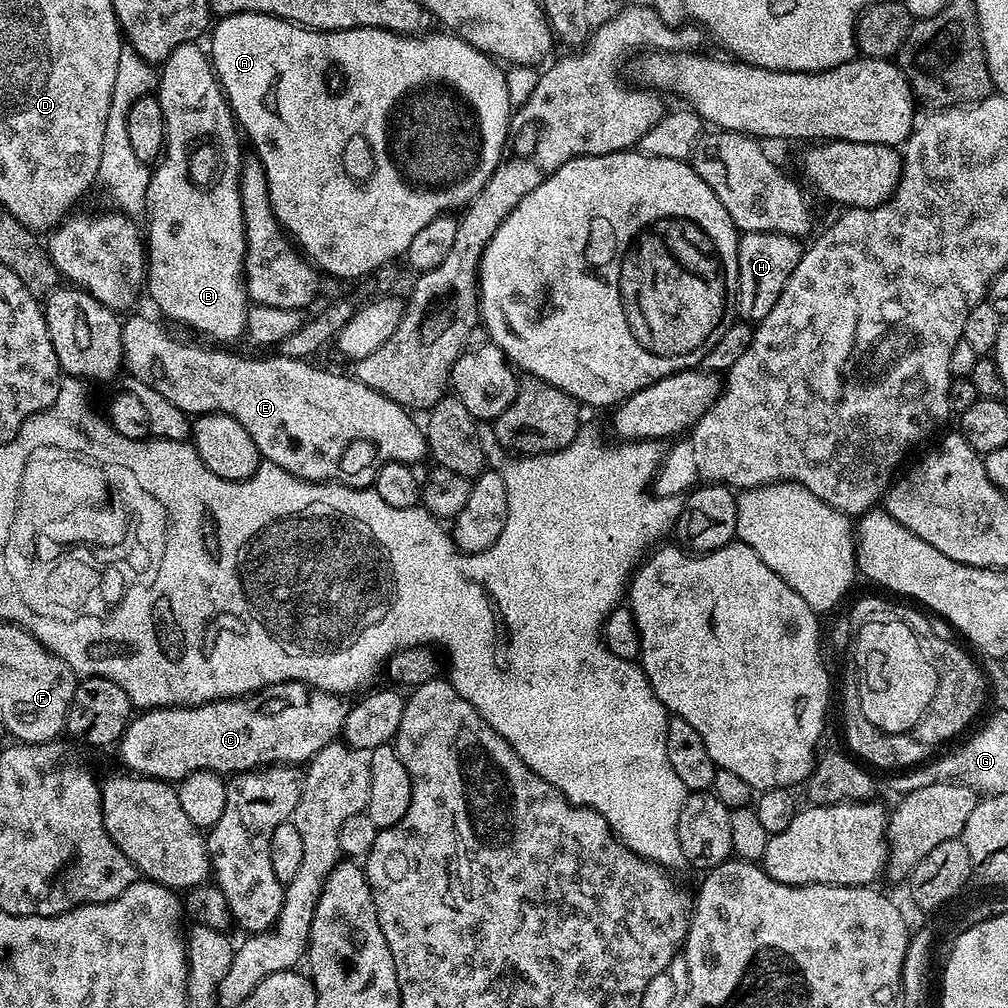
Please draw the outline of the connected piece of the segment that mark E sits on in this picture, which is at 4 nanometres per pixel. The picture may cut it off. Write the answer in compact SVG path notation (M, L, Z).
M129 315L122 324L122 350L124 351L123 367L129 372L132 380L140 380L146 386L150 386L154 390L158 390L158 394L162 394L162 398L174 402L174 406L181 408L183 412L189 414L207 414L209 412L221 412L230 418L234 418L234 422L242 422L242 430L246 430L246 434L250 434L250 438L254 438L254 446L258 446L261 457L267 463L274 466L282 466L282 470L286 470L290 474L294 474L303 480L310 480L313 484L326 484L335 482L345 484L351 488L372 488L376 480L376 475L382 470L386 463L404 463L411 466L418 465L423 456L429 455L428 437L425 429L420 428L411 420L409 409L404 408L398 402L394 402L390 398L386 398L378 390L370 390L355 375L348 374L343 376L340 372L323 372L320 368L315 368L312 362L304 358L293 358L291 356L282 356L273 354L273 356L256 356L251 360L248 356L234 356L230 352L219 352L219 347L208 346L212 348L199 348L196 344L183 344L180 340L168 336L168 332L156 320L151 320L148 316L132 316Z

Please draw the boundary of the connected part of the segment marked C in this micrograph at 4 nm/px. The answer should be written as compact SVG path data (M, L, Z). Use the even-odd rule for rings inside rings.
M287 680L285 684L270 684L243 698L212 700L195 708L149 708L128 721L118 749L129 773L169 782L179 782L189 772L235 774L267 766L304 766L341 735L346 711L344 700L343 695L312 688L301 680Z

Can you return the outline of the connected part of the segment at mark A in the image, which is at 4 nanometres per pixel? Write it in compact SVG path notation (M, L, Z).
M239 12L217 19L211 29L212 69L223 88L235 123L242 129L244 136L248 135L248 140L256 151L253 152L255 159L259 160L266 174L268 201L276 220L298 245L299 251L307 256L325 277L337 276L340 280L356 280L359 276L368 275L371 277L381 268L391 265L391 260L396 260L399 256L401 259L407 253L414 234L418 234L422 226L434 222L434 218L442 214L467 206L483 190L504 158L514 111L510 94L506 94L505 69L493 57L479 52L460 37L444 30L436 31L440 32L401 34L387 32L384 28L317 32L314 28L294 24L291 20L279 20L277 16L257 12Z

